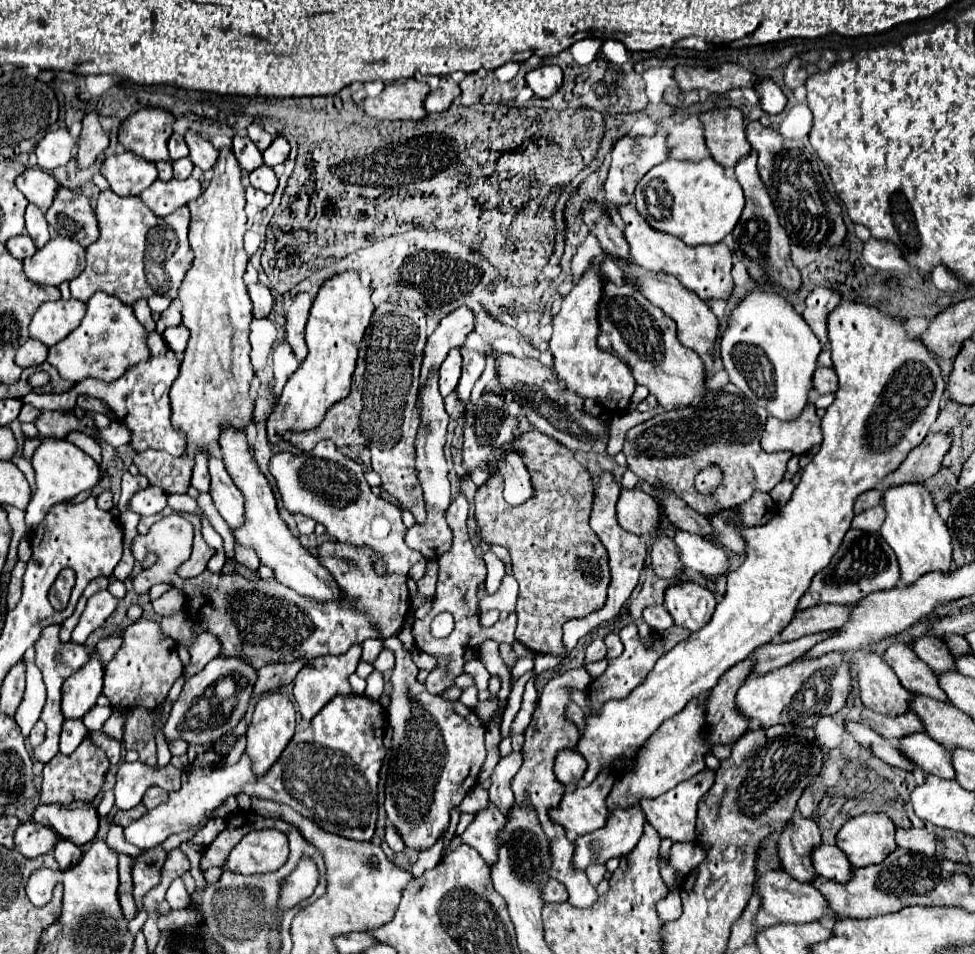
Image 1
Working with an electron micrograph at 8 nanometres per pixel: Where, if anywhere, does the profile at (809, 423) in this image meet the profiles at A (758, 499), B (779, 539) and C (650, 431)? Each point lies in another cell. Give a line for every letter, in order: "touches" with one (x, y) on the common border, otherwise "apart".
A: apart
B: touches (821, 431)
C: touches (761, 438)

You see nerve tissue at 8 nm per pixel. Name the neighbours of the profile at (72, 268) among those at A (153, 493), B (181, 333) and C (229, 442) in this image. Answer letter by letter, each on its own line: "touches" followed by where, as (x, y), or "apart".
A: apart
B: apart
C: apart

